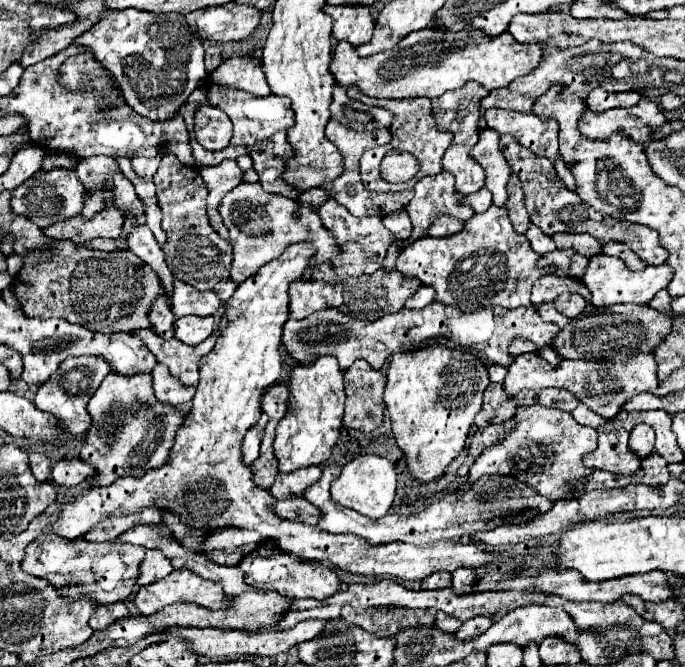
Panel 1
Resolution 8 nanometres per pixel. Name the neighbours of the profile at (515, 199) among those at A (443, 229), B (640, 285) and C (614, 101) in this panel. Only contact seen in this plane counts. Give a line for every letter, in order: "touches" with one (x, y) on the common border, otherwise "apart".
A: apart
B: apart
C: apart

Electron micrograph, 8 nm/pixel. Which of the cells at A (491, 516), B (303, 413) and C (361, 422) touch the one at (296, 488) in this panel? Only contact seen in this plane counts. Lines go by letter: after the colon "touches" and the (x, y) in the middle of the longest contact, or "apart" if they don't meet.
A: touches (314, 483)
B: touches (298, 468)
C: apart

